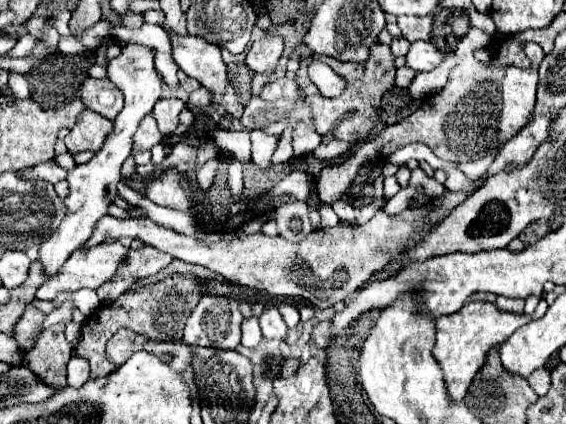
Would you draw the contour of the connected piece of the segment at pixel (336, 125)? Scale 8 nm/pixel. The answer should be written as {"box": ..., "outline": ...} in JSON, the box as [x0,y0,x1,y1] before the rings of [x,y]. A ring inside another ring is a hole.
{"box":[296,43,394,131],"outline":[[[374,43],[374,47],[370,47],[370,59],[366,59],[366,63],[338,63],[338,59],[330,59],[326,55],[314,55],[318,59],[322,59],[324,63],[328,63],[338,75],[348,79],[348,87],[340,97],[324,97],[318,87],[310,81],[308,77],[308,59],[300,61],[300,69],[296,73],[296,81],[300,85],[300,89],[306,93],[308,103],[312,105],[312,113],[314,113],[314,123],[316,123],[316,131],[372,131],[372,127],[378,123],[380,117],[380,97],[394,87],[394,55],[390,51],[388,45],[382,43]],[[326,119],[334,119],[334,123],[330,125]]]}

